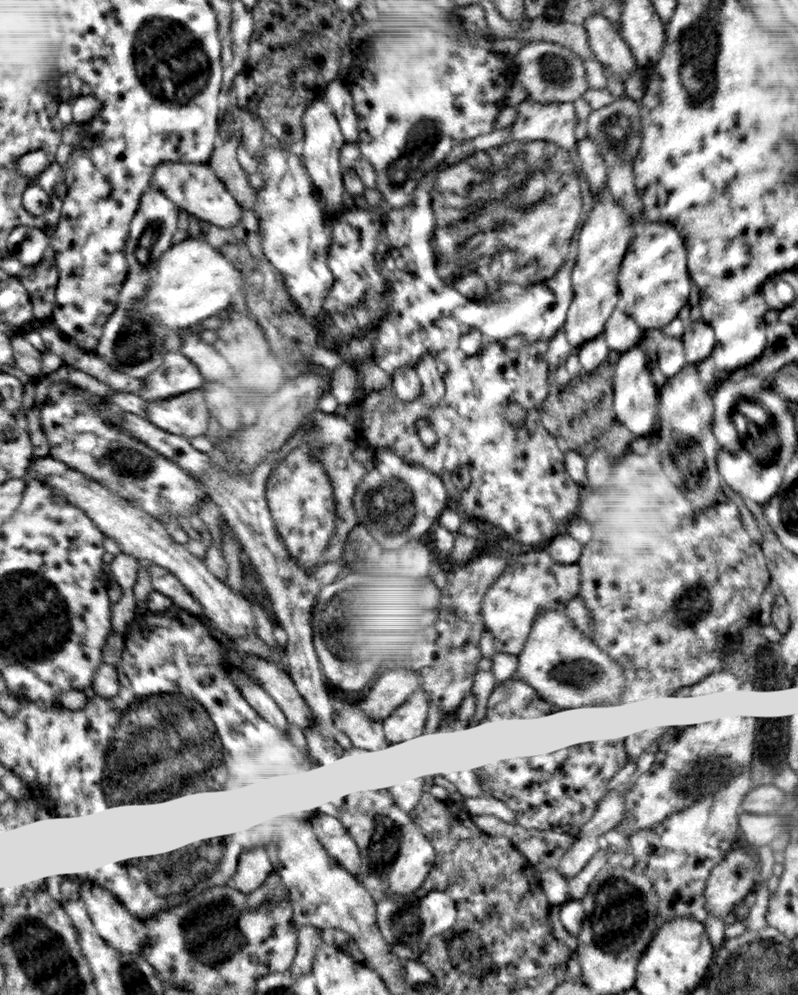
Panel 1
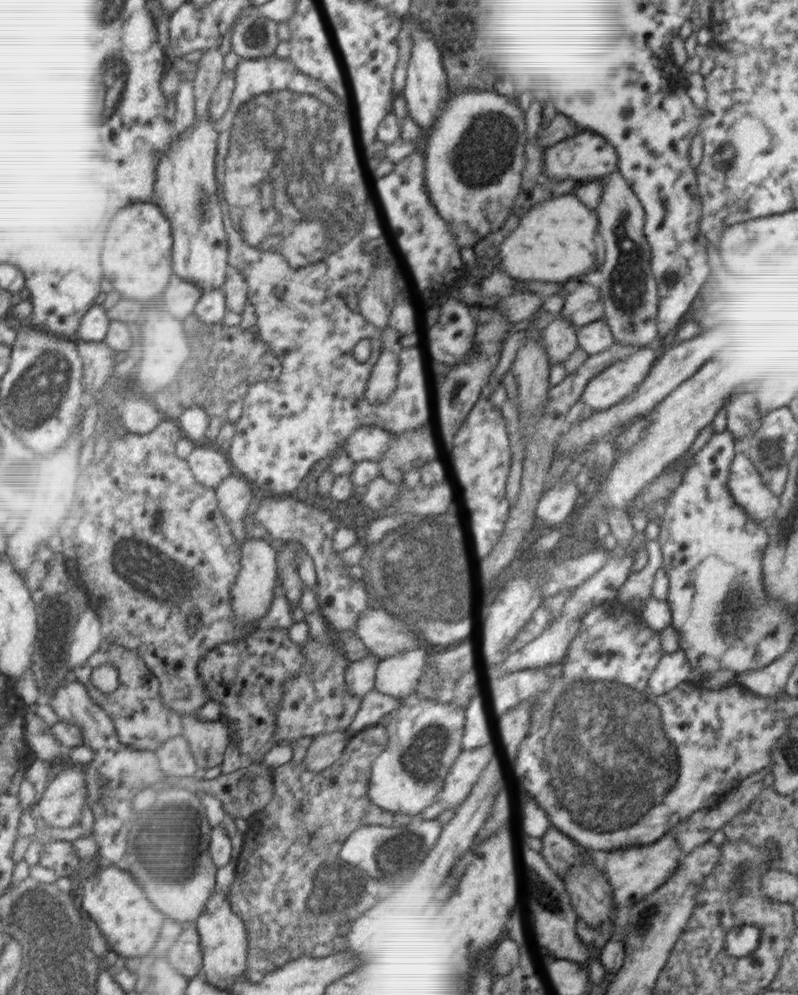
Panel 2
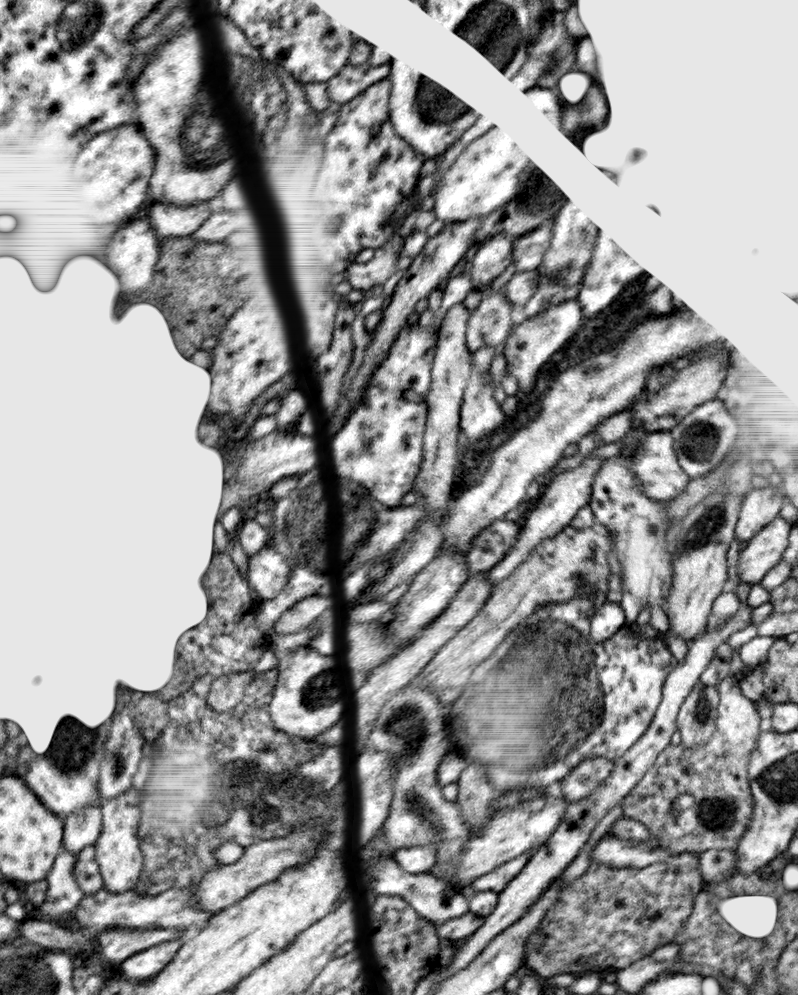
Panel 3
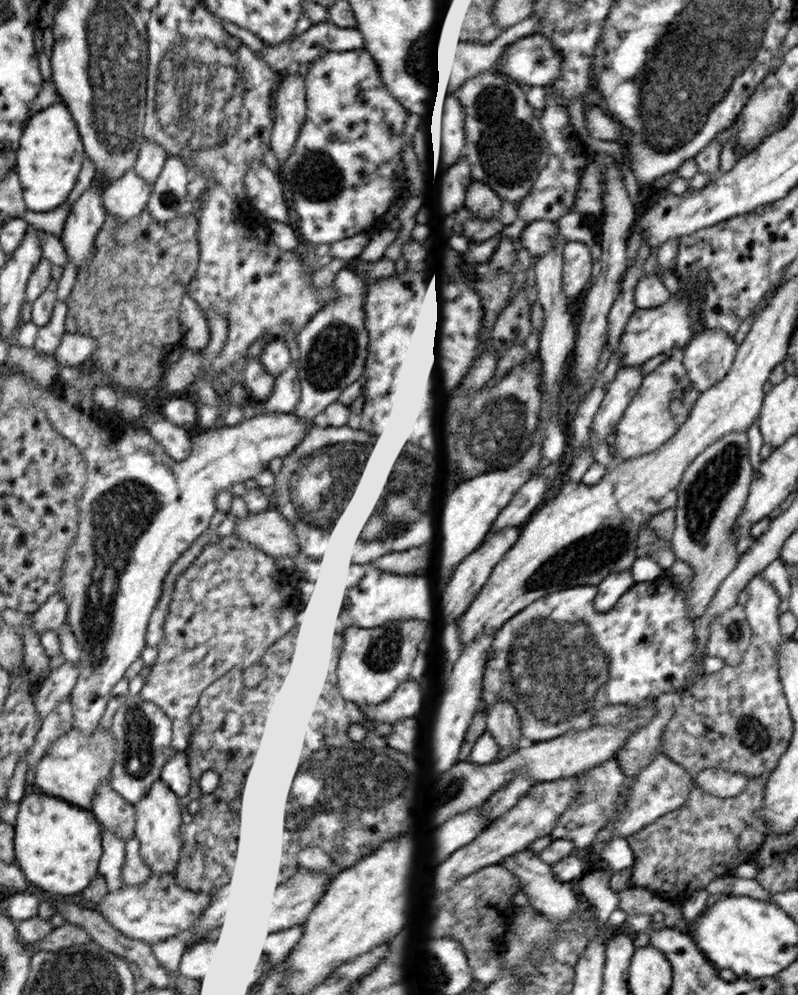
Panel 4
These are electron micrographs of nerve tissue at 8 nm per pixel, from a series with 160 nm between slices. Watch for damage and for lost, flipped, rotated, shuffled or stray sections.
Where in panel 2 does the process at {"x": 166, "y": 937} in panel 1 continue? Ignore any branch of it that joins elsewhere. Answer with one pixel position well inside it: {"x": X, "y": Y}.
{"x": 558, "y": 852}

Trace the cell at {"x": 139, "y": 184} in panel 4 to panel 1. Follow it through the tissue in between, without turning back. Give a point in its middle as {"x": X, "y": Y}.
{"x": 621, "y": 334}

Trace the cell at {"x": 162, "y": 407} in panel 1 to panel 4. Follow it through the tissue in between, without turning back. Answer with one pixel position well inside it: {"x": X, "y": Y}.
{"x": 577, "y": 262}

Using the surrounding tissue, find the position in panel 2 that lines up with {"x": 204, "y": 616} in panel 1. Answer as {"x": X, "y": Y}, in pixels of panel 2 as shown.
{"x": 561, "y": 595}

